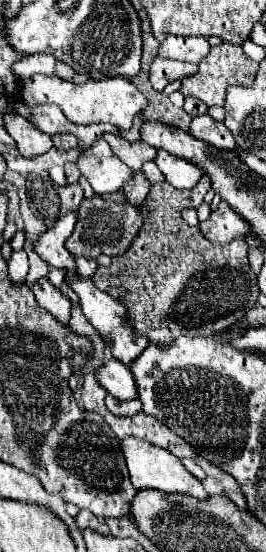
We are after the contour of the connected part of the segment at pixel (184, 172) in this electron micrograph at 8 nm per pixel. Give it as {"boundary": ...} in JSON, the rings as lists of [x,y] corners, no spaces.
{"boundary":[[[158,149],[158,157],[154,161],[158,169],[164,173],[166,181],[176,189],[192,189],[202,177],[202,169],[198,169],[198,165],[182,161],[180,157],[166,153],[164,149]]]}

